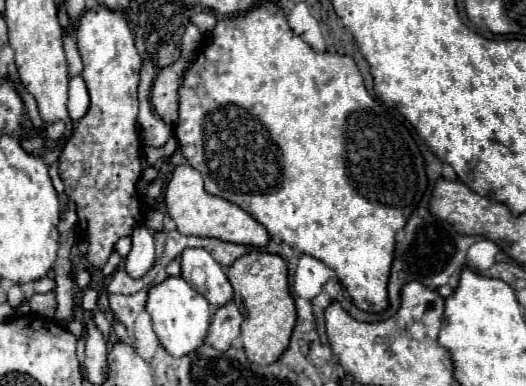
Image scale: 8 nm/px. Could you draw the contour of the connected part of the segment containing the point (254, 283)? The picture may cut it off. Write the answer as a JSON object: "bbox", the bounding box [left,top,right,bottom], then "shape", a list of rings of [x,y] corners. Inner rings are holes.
{"bbox":[229,251,297,365],"shape":[[[251,251],[229,267],[229,281],[245,307],[245,321],[241,325],[245,353],[249,361],[255,361],[257,365],[271,365],[271,361],[277,361],[283,355],[283,349],[287,349],[297,317],[295,301],[289,293],[287,263],[279,255]]]}

